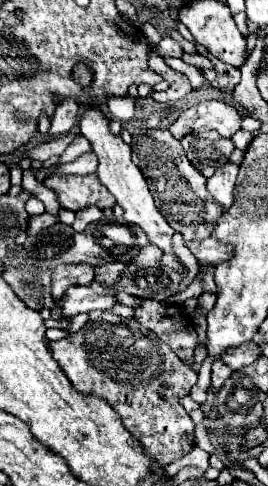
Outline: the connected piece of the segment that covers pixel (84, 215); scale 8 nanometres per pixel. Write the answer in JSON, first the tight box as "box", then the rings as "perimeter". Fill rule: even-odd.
{"box":[72,208,104,232],"perimeter":[[[84,208],[84,210],[78,210],[76,212],[76,222],[72,224],[72,228],[76,230],[76,232],[84,232],[84,228],[88,226],[88,224],[92,224],[92,222],[98,222],[100,218],[102,218],[104,214],[102,214],[102,210],[100,208]]]}

